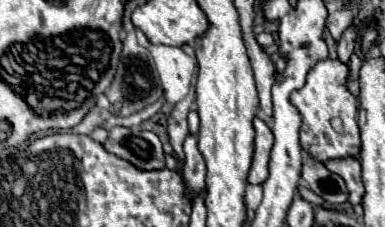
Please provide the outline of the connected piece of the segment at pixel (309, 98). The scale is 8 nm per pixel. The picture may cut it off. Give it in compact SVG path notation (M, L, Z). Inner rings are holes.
M323 60L317 62L309 74L307 82L303 88L295 90L291 94L291 104L299 110L303 124L301 124L301 148L311 154L311 158L325 162L327 158L343 158L343 156L357 156L359 154L359 126L357 126L357 100L353 94L347 90L347 76L349 76L349 66L341 64L339 60ZM333 120L341 120L341 128L335 128Z

